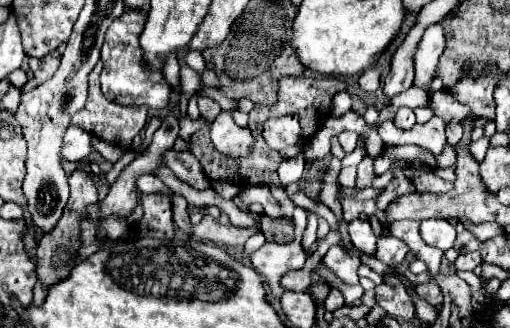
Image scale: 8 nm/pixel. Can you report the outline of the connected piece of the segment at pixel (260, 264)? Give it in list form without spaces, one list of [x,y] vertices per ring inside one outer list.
[[[302,208],[294,210],[294,220],[292,220],[296,234],[292,242],[278,244],[278,242],[266,242],[260,250],[256,250],[250,258],[254,270],[266,278],[266,284],[270,292],[280,298],[286,290],[282,288],[280,280],[288,270],[302,268],[306,262],[306,254],[302,252],[302,234],[306,230],[306,214]]]

